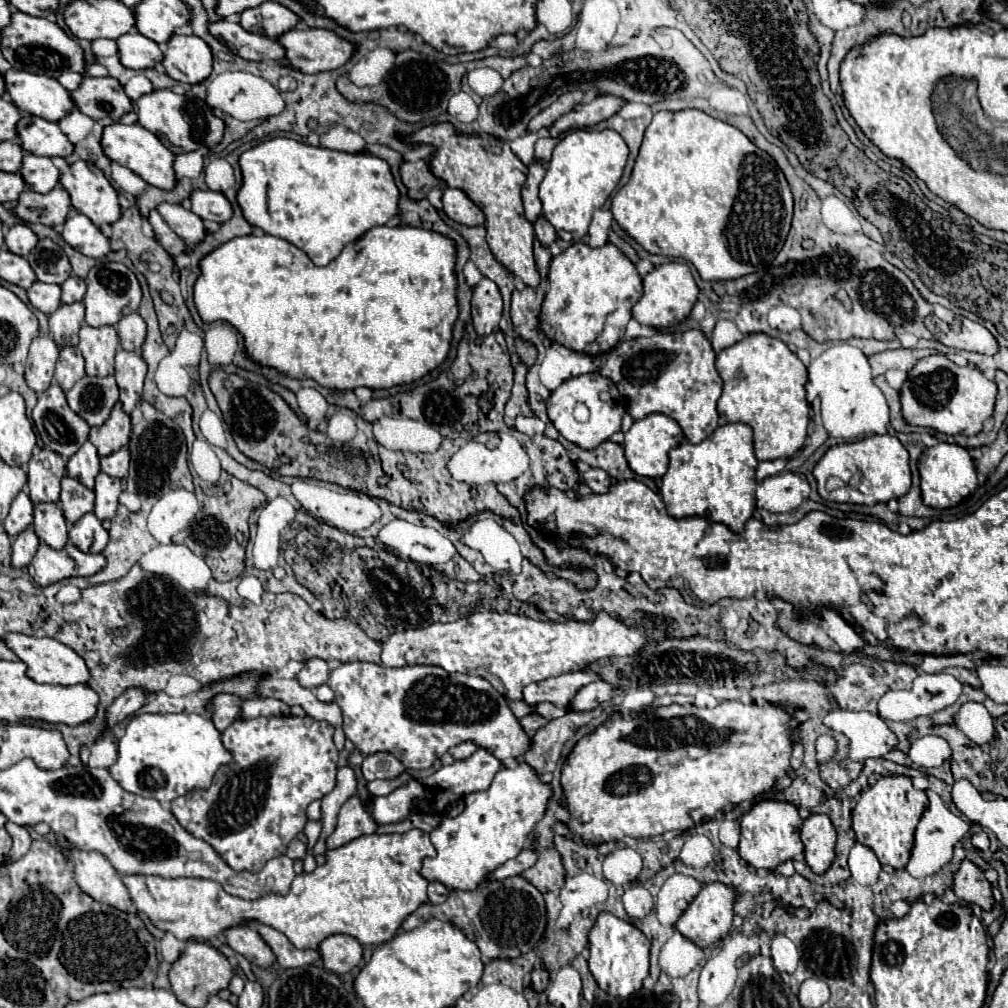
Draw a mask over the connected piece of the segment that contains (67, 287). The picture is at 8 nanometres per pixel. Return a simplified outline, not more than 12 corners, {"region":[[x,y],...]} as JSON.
{"region":[[70,275],[62,283],[62,301],[80,301],[86,293],[84,279]]}

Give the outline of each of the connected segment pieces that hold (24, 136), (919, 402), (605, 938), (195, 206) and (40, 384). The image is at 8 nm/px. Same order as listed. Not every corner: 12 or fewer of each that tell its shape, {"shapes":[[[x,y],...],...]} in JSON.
{"shapes":[[[24,113],[18,135],[26,151],[68,157],[74,143],[58,123]],[[946,355],[920,359],[900,389],[902,415],[976,435],[996,381]],[[600,913],[588,967],[602,991],[628,997],[650,975],[650,941]],[[194,191],[192,211],[204,221],[232,219],[224,193]],[[38,335],[26,359],[26,383],[36,393],[54,379],[60,347]]]}

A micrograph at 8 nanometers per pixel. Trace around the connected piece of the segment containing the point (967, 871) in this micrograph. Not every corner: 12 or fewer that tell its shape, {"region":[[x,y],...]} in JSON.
{"region":[[968,859],[954,875],[954,893],[992,911],[992,885]]}

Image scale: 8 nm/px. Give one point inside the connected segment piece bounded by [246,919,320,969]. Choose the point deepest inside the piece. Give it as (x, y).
(287, 955)

